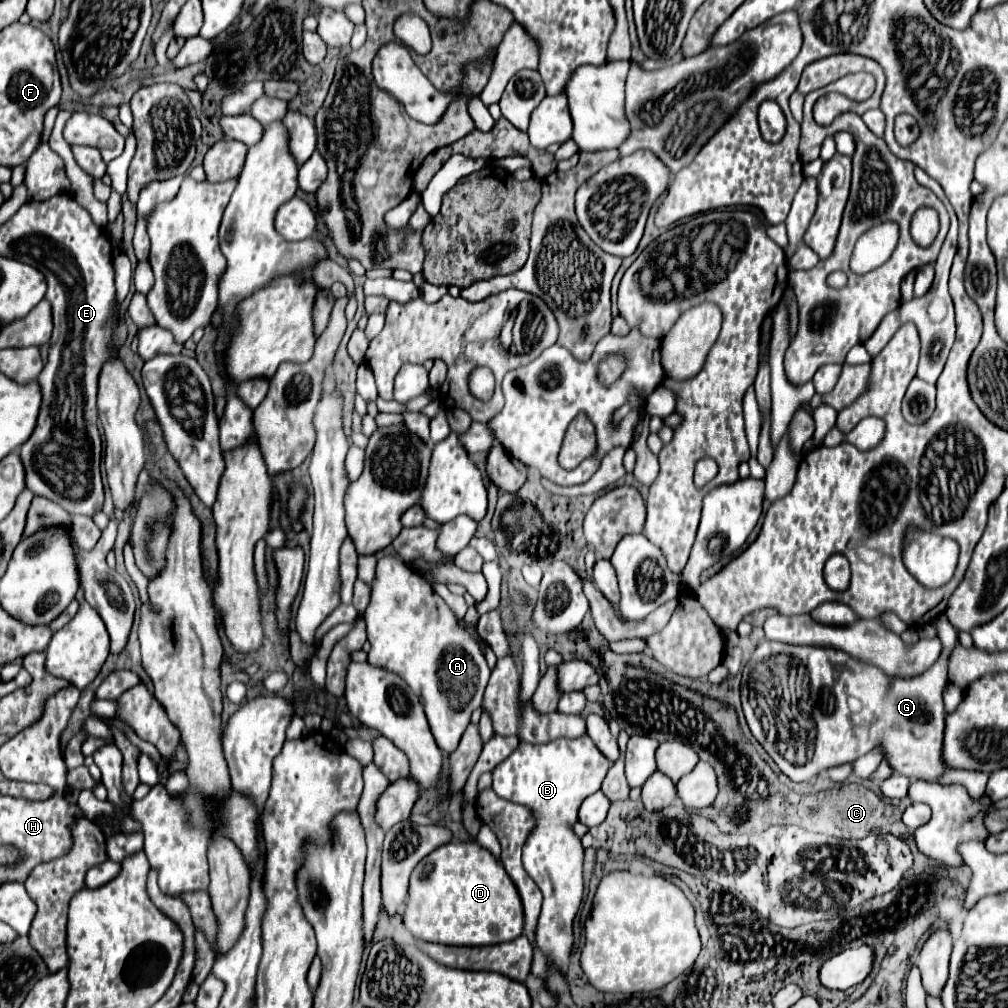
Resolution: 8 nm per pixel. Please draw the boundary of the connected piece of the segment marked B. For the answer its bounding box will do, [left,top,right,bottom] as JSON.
[492,735,612,971]

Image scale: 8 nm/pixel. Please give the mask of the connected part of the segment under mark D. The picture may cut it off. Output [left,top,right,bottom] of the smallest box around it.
[406,841,524,945]

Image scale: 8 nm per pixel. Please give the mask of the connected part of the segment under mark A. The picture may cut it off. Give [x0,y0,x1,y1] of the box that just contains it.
[364,557,490,753]

